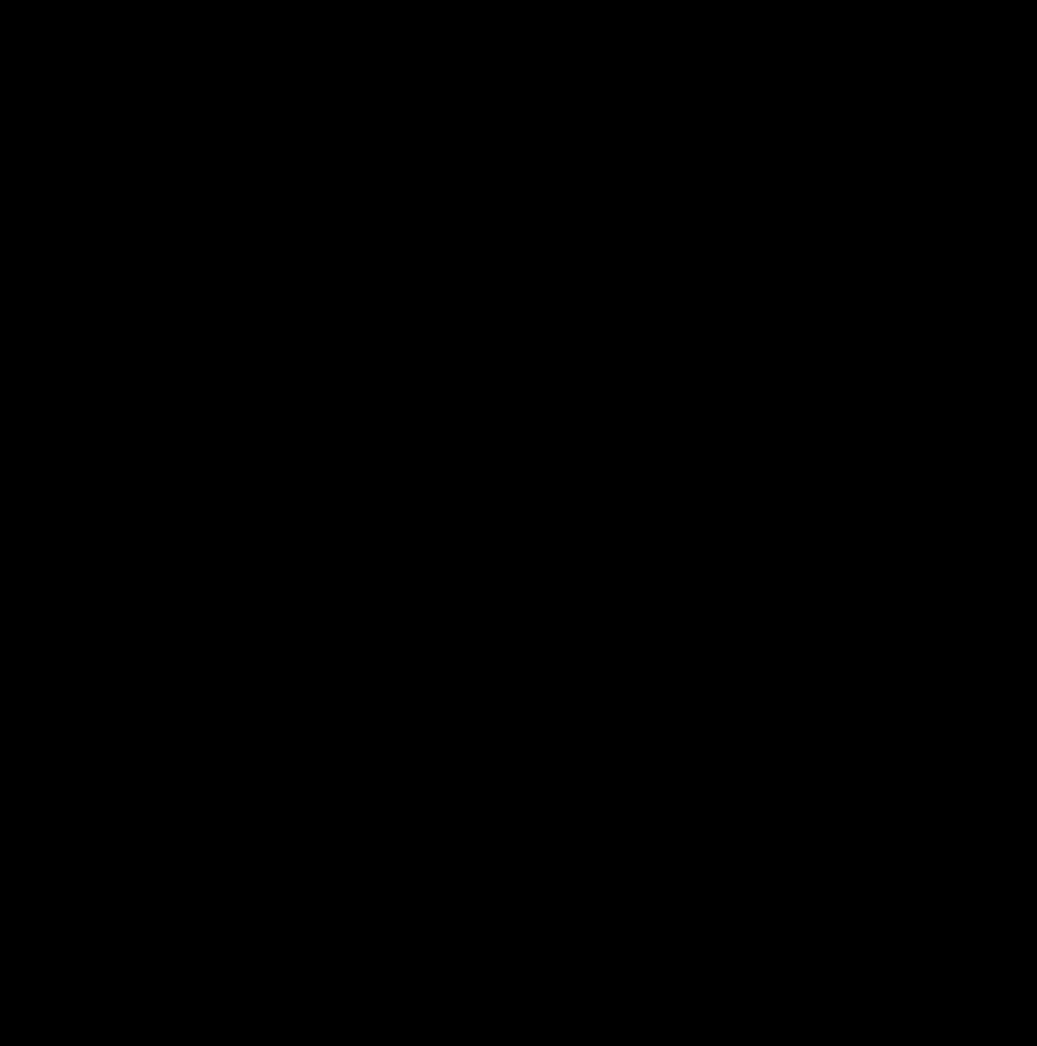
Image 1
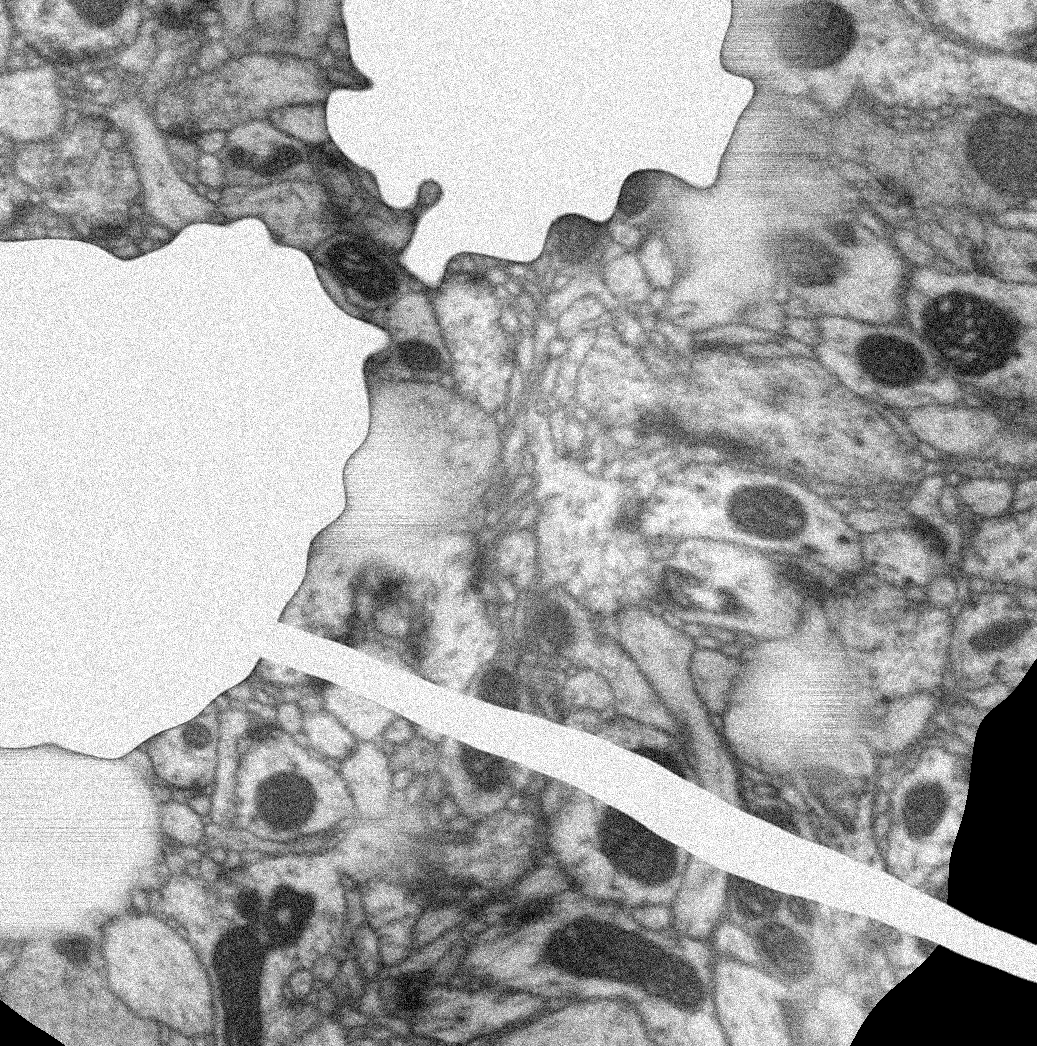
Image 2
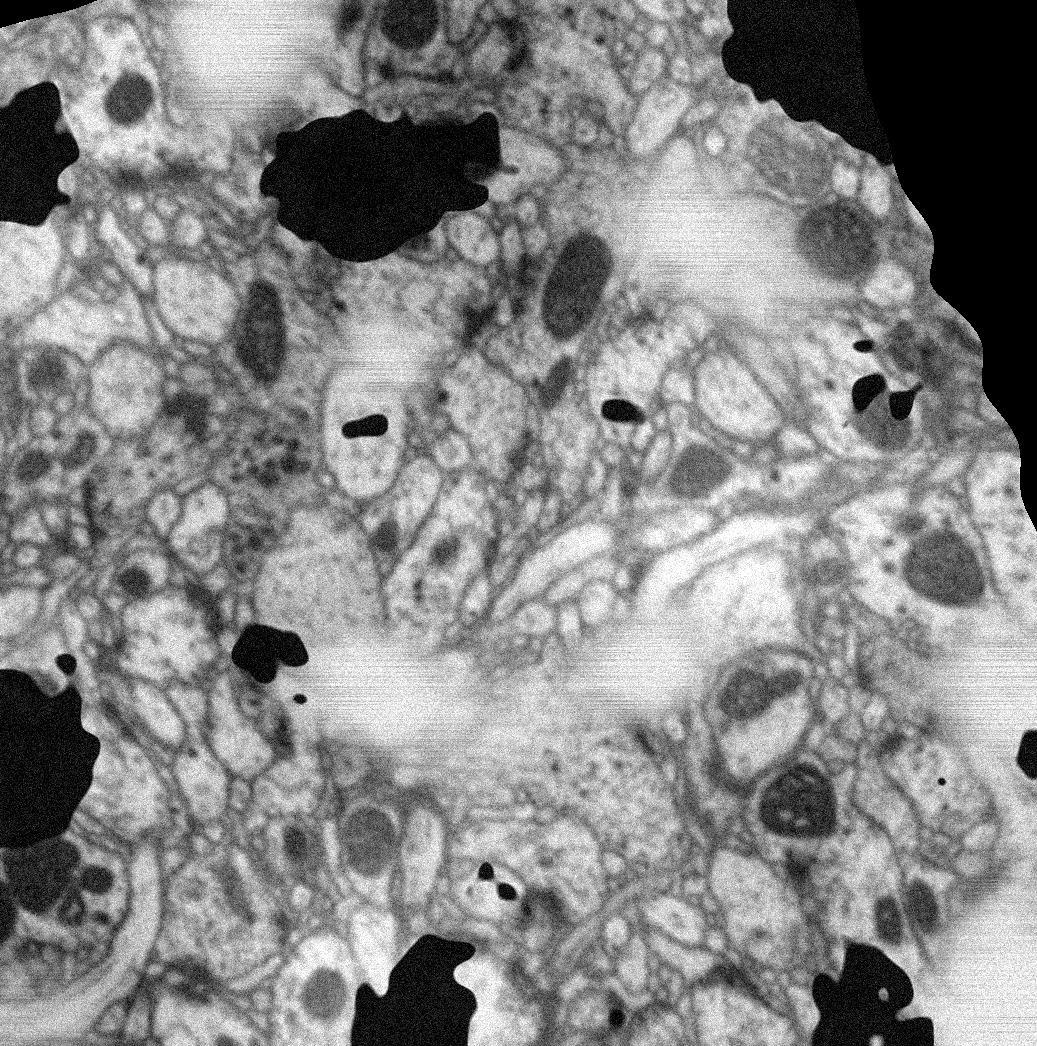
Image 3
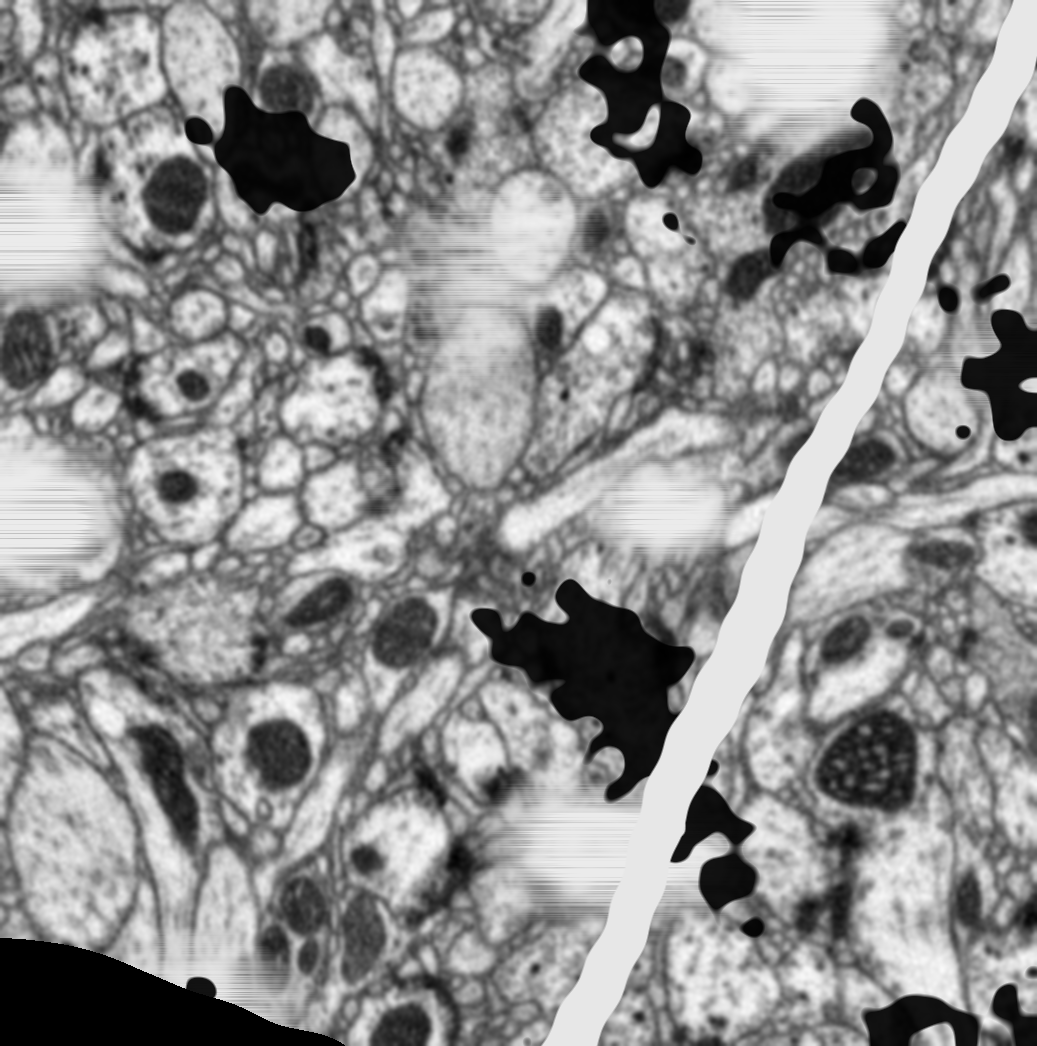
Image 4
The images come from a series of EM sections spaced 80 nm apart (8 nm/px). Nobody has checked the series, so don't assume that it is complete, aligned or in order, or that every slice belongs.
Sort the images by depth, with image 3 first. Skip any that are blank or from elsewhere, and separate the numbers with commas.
3, 4, 2

